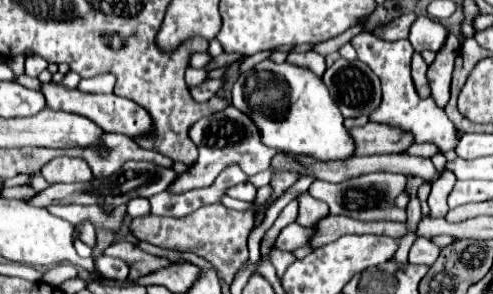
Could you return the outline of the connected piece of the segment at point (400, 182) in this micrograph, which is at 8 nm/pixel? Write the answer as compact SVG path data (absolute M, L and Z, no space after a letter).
M375 172L375 174L363 174L339 184L315 180L309 188L309 194L317 200L323 200L331 214L345 214L355 220L363 222L375 222L375 220L391 220L391 222L405 222L405 212L397 206L389 208L389 204L395 204L395 198L399 192L405 190L407 178L403 174L391 174L391 172Z

